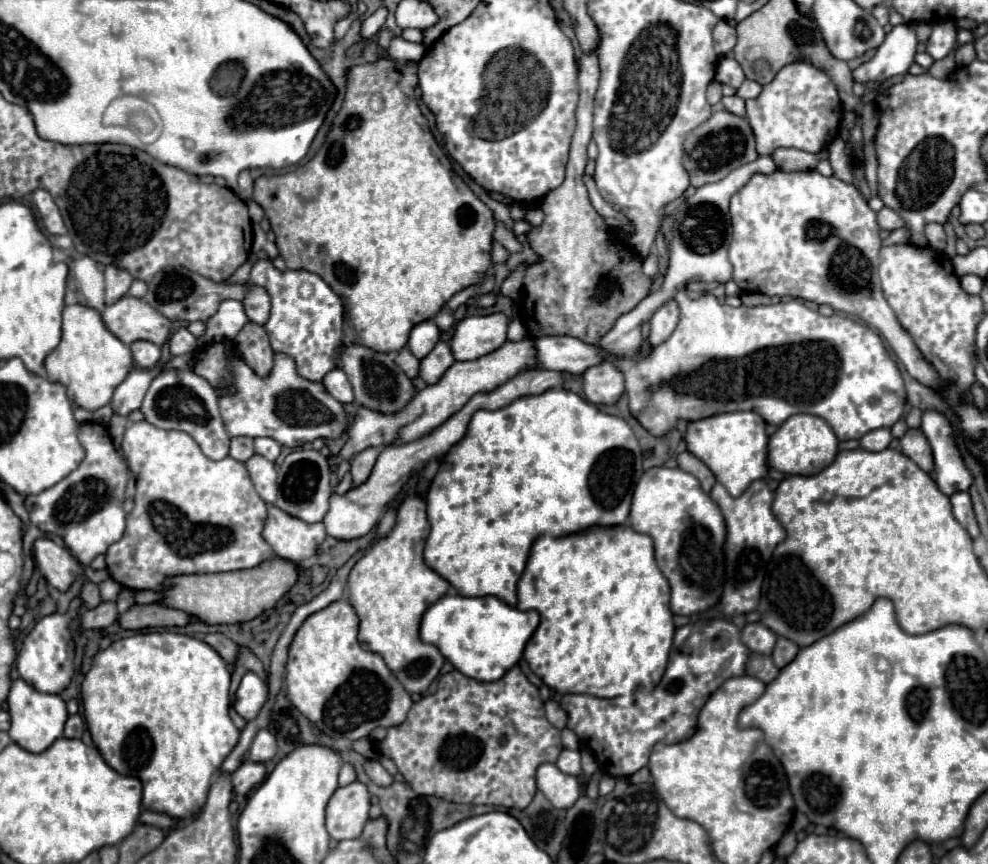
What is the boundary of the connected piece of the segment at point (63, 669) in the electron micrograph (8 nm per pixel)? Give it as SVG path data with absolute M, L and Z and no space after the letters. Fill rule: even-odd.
M75 598L71 602L71 608L65 614L49 614L41 618L35 628L25 636L19 656L17 656L17 670L25 682L29 682L35 690L45 694L61 694L73 678L73 656L75 656L75 644L69 632L69 622L77 616L77 610L81 606L81 598Z

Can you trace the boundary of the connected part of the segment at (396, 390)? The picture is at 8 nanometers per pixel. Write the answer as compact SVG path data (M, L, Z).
M345 344L339 360L339 368L347 374L353 394L355 394L355 404L361 404L365 408L391 414L407 406L407 402L413 398L415 388L411 380L405 376L405 372L395 364L395 354L383 354L375 352L371 348L359 346L359 344Z

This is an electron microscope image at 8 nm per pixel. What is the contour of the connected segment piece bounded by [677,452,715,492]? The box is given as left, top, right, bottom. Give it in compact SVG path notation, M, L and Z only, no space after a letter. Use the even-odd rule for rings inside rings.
M689 452L679 454L679 456L677 456L677 464L679 464L681 470L693 474L693 476L701 482L701 486L703 486L705 492L709 492L709 490L713 488L713 484L715 484L713 472L711 472L701 460L697 460L693 454L689 454Z

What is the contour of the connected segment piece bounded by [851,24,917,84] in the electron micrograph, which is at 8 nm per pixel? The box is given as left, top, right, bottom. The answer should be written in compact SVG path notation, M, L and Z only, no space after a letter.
M909 24L895 26L887 34L885 42L877 48L875 56L851 72L853 80L859 84L869 84L905 74L907 68L913 64L915 50L917 50L915 30Z

